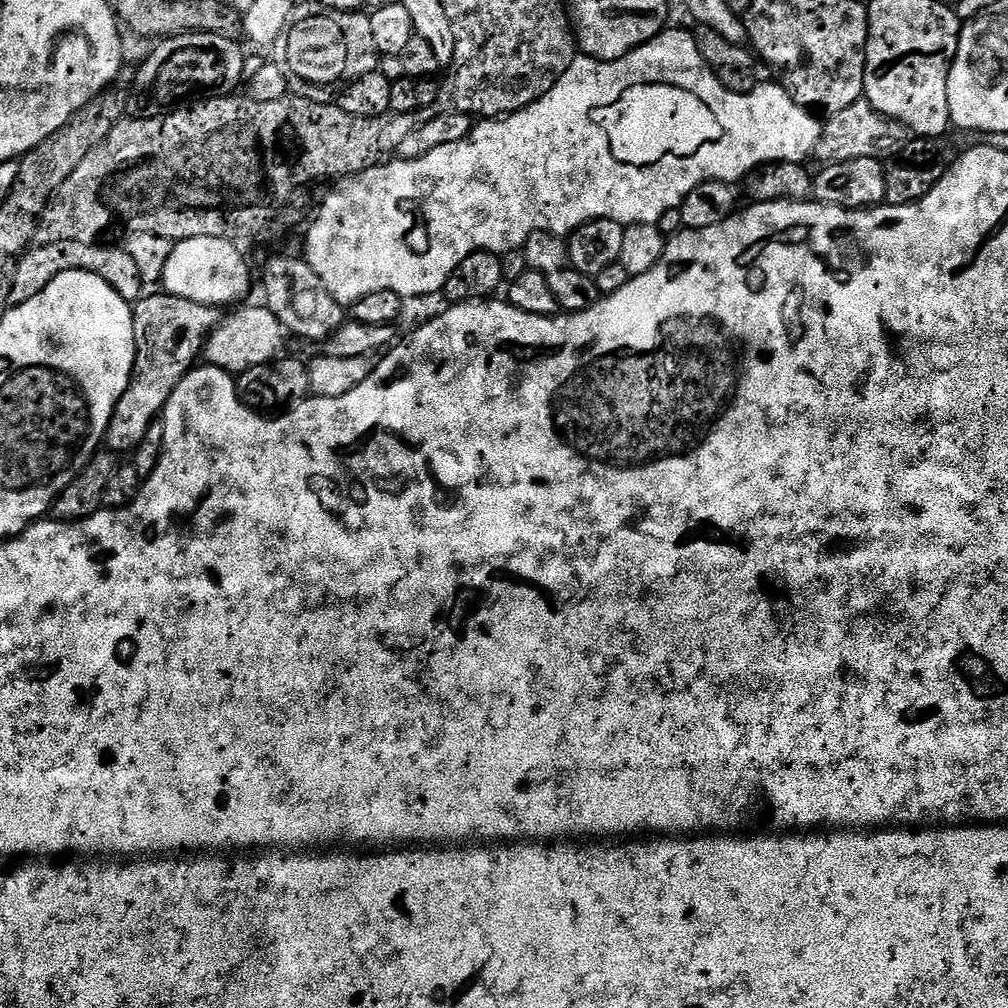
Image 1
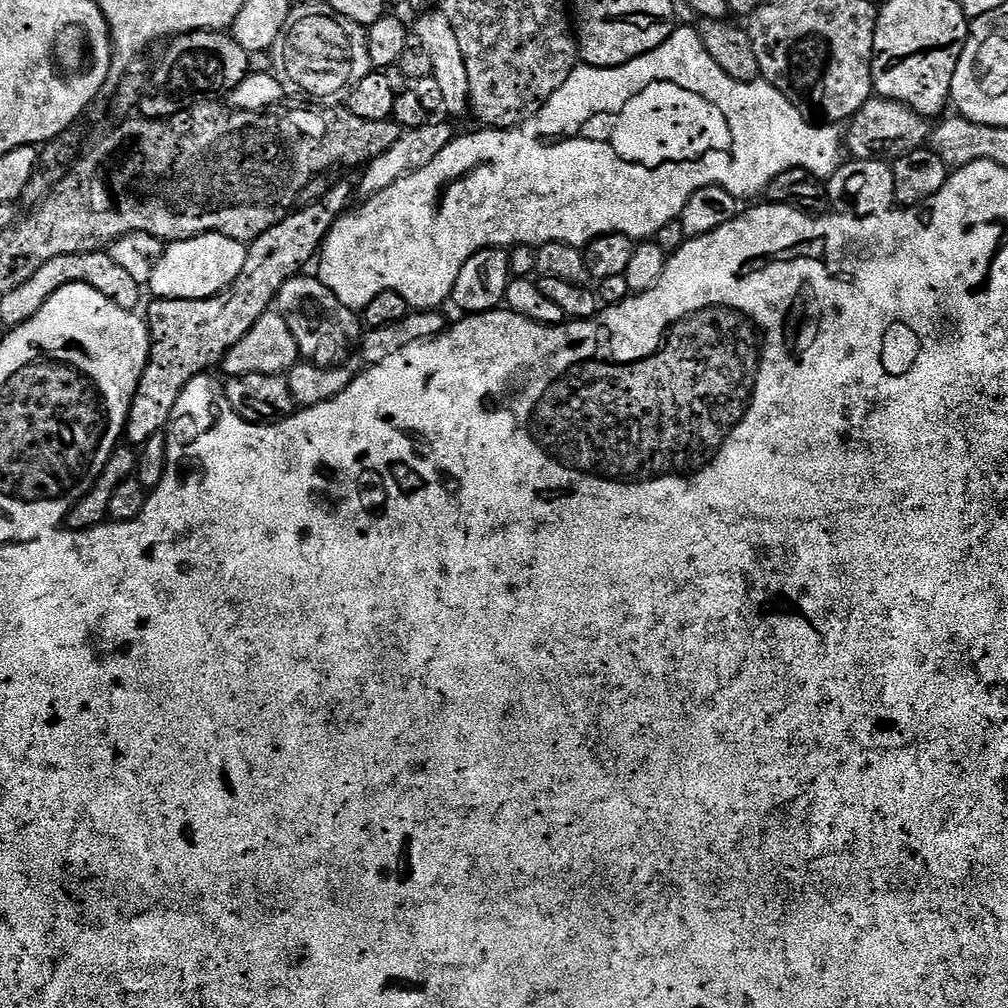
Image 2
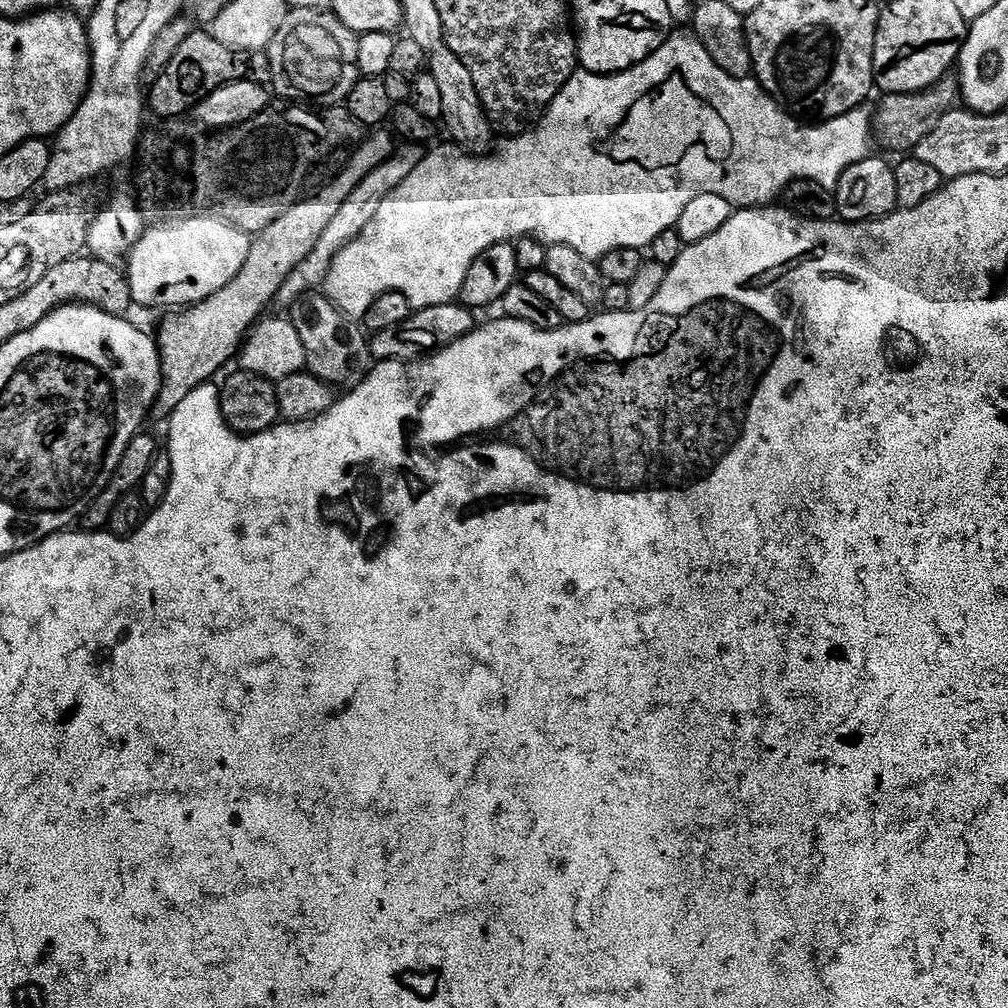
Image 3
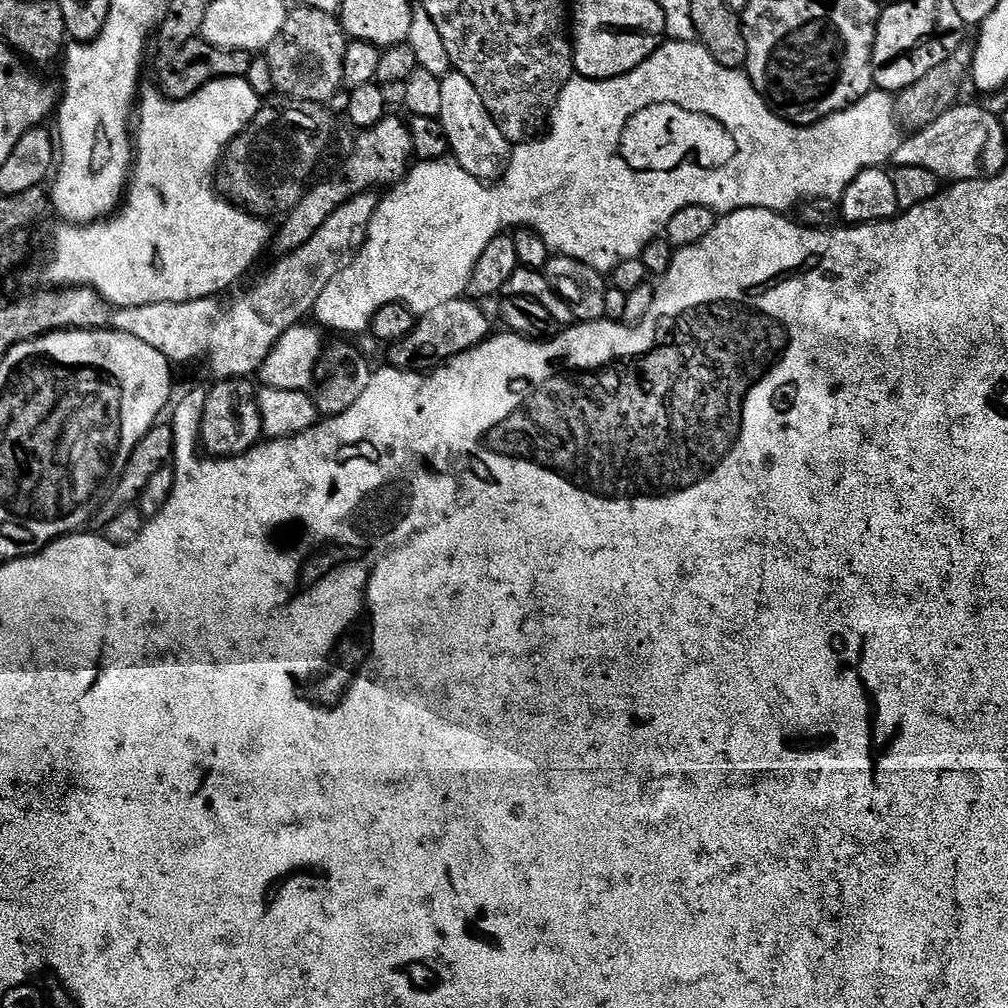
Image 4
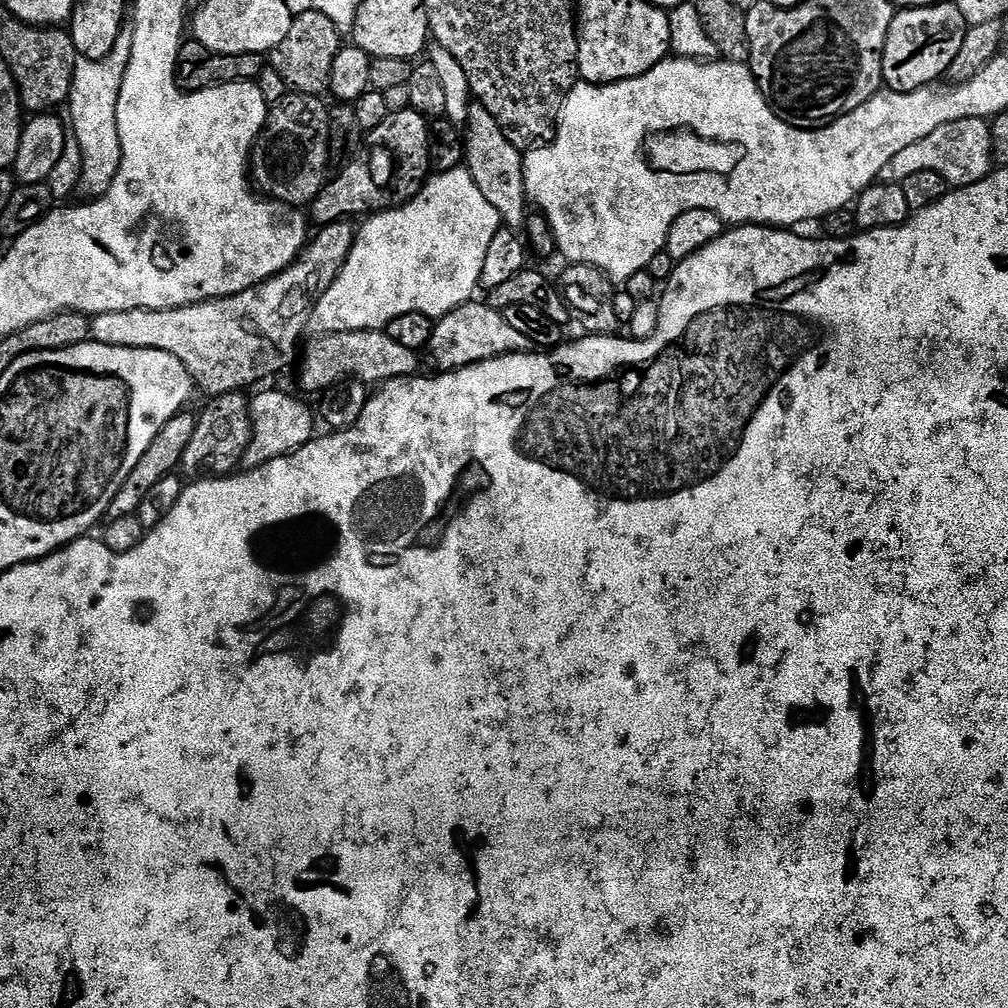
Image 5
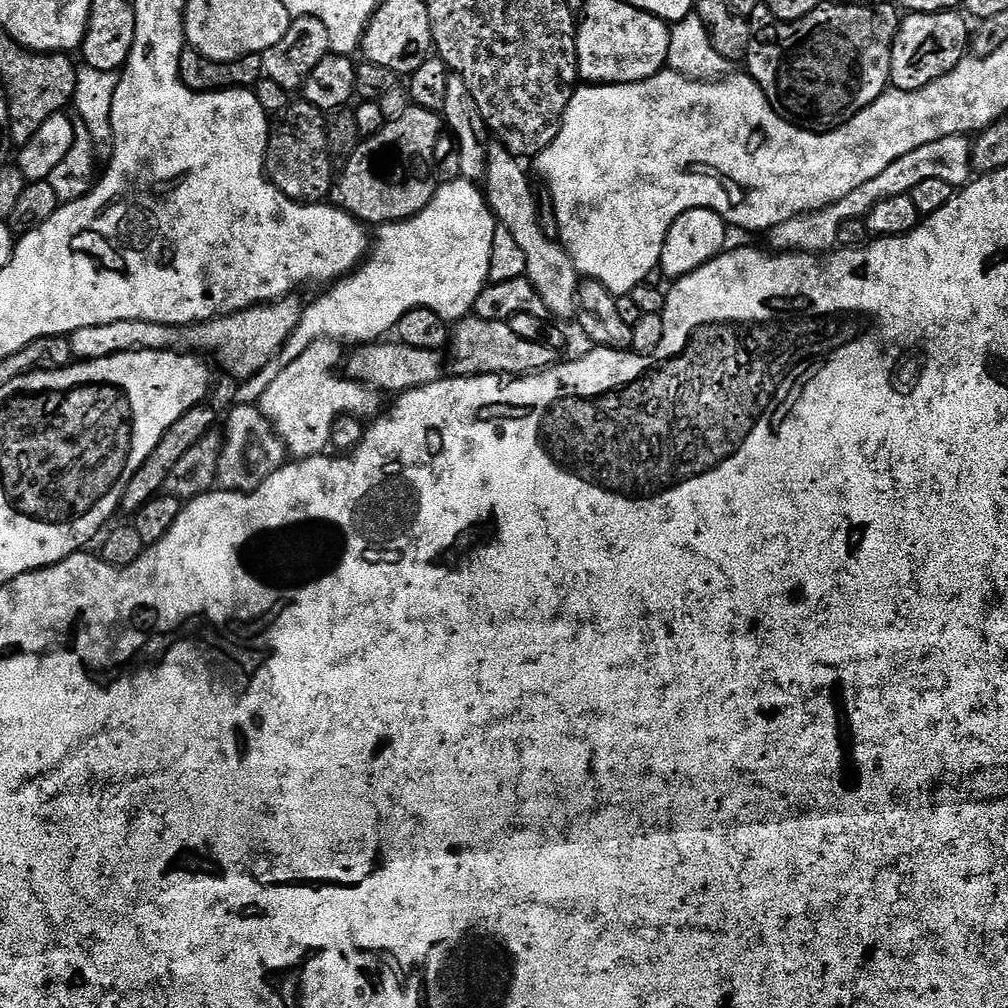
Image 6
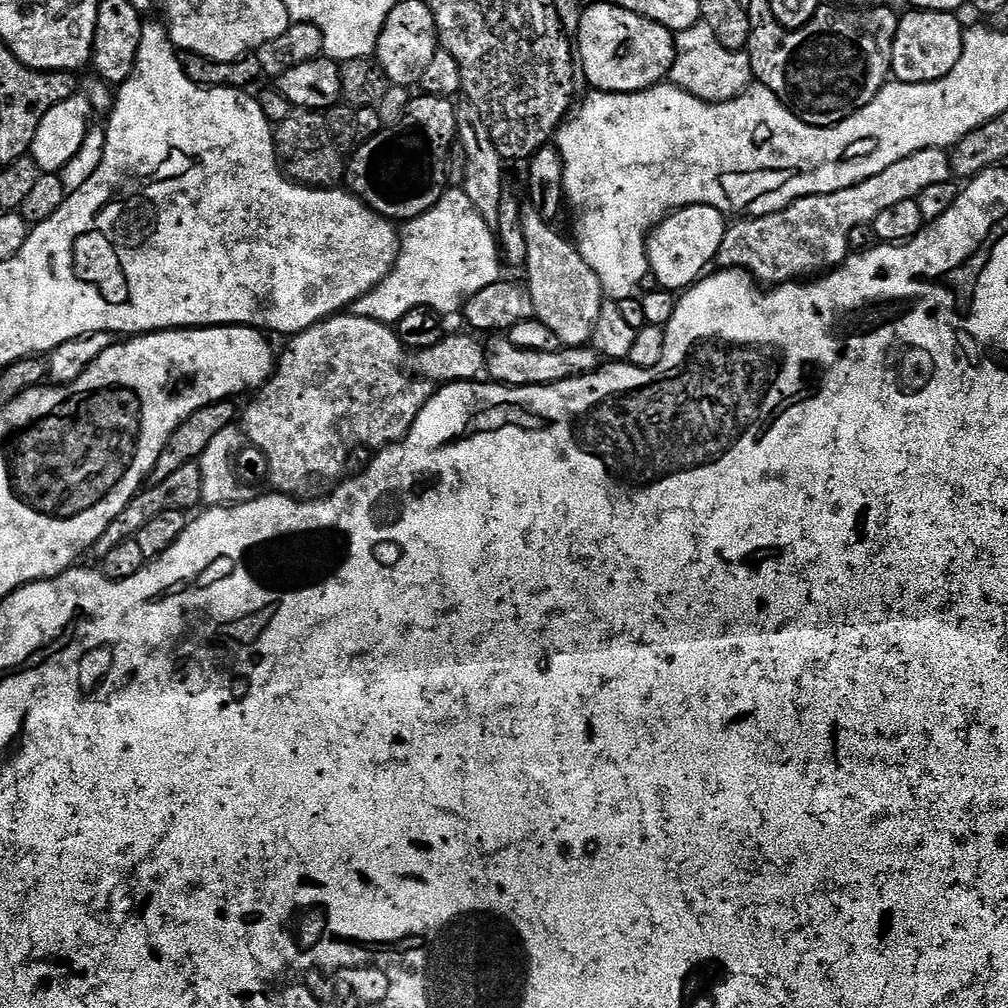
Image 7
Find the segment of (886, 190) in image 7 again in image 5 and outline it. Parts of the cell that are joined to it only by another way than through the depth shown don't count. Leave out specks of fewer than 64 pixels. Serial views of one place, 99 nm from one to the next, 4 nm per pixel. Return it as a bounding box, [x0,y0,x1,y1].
[879,118,993,188]

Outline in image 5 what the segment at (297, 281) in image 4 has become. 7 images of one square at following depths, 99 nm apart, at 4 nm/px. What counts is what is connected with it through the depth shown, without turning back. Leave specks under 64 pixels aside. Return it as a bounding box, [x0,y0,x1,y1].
[90,222,356,398]

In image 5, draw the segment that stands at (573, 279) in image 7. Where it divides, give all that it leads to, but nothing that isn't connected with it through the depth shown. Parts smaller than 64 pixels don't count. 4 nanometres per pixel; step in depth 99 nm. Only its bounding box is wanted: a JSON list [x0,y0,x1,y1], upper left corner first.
[462,102,530,230]

